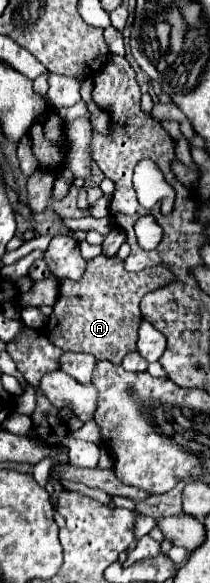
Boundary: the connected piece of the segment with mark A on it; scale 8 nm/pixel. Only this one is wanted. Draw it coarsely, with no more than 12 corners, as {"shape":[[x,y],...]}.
{"shape":[[88,261],[60,281],[46,335],[120,365],[136,351],[142,297],[174,281]]}

